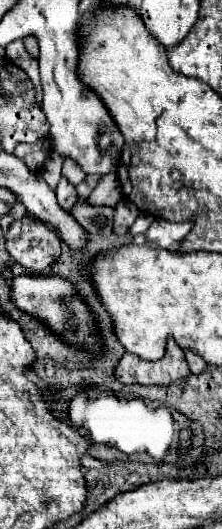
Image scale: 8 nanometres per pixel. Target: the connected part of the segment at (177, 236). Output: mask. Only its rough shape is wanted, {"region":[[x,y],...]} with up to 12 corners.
{"region":[[155,219],[145,239],[155,249],[173,249],[191,231],[191,221]]}

